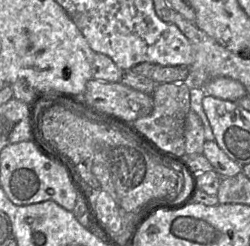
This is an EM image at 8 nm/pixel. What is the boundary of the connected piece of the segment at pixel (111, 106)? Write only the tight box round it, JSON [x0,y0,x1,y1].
[83,79,153,121]

